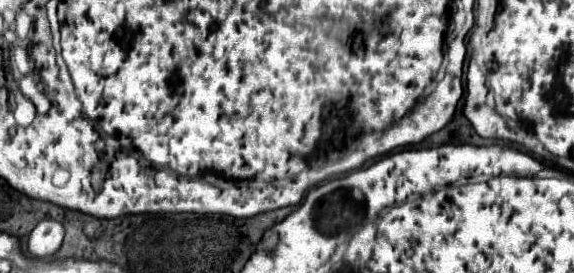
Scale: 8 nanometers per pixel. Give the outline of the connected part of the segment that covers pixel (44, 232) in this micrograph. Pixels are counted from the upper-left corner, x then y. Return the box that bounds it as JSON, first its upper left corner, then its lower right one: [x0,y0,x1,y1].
[29,219,63,257]

